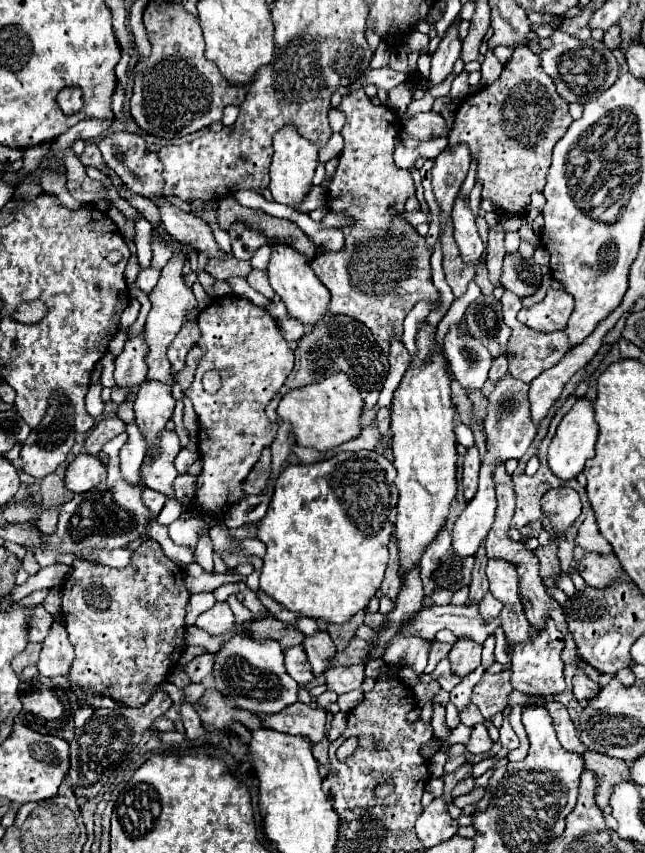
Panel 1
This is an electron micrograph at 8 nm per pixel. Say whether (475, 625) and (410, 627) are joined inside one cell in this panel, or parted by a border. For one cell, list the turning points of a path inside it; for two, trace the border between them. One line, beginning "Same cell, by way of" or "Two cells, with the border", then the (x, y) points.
Same cell, by way of (440, 623)

